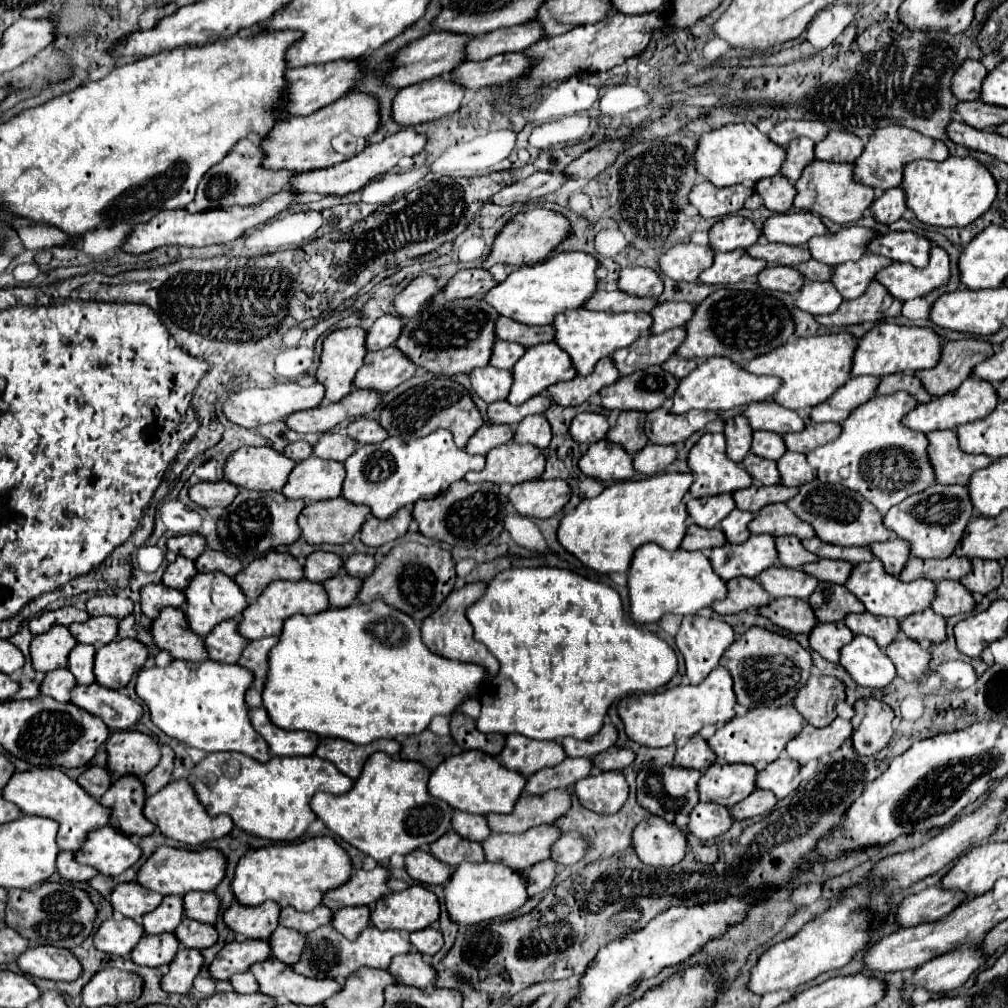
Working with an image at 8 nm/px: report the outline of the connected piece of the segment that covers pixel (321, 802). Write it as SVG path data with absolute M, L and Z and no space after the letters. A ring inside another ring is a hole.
M373 753L349 793L315 793L311 809L341 839L365 855L371 855L377 863L385 863L395 853L409 855L409 851L437 841L451 827L453 809L429 795L429 775L431 771L419 761L391 759L387 753Z

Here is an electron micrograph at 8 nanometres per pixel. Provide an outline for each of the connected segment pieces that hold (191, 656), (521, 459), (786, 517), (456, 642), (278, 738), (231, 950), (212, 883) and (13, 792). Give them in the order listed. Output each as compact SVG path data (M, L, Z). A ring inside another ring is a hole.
M175 607L161 609L159 617L153 621L151 633L155 645L167 649L175 659L183 659L183 661L209 659L209 653L205 653L203 637L189 631L189 623L181 609Z
M509 441L507 445L495 447L487 453L487 465L483 471L471 471L465 475L465 479L469 483L491 481L499 485L517 485L539 479L541 471L545 471L545 457L537 447Z
M773 503L763 507L757 513L757 517L749 523L749 529L751 533L769 533L773 537L777 535L795 535L799 539L815 537L813 527L797 519L797 515L793 515L793 511L785 507L785 503Z
M477 581L477 583L467 583L461 589L455 589L449 593L449 599L445 599L445 603L441 603L441 607L437 607L437 611L433 615L429 615L429 619L423 621L421 625L421 635L425 645L447 659L457 659L457 661L469 661L469 663L477 663L483 665L487 669L487 677L495 677L499 671L499 661L487 651L487 647L479 641L473 639L473 627L467 621L467 607L473 605L473 601L477 603L481 599L481 595L485 593L487 583Z
M265 707L249 709L249 717L257 733L265 737L273 755L313 755L319 737L309 735L309 731L285 731L271 723Z
M241 939L227 943L215 961L209 965L213 979L231 979L237 973L249 971L253 963L269 959L269 941L261 939Z
M159 847L139 869L137 883L161 895L187 895L189 891L215 891L215 887L225 877L225 867L227 867L227 859L217 849L191 851L191 849Z
M35 767L23 773L15 773L5 785L3 797L15 803L27 815L43 815L55 819L59 823L57 845L63 851L77 851L85 843L87 833L105 827L111 815L111 811L105 805L87 795L75 779L71 779L57 767Z

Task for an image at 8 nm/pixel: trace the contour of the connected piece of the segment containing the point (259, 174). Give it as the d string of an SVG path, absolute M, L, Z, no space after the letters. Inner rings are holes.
M241 139L241 143L237 143L237 147L233 147L233 151L229 151L229 155L221 163L217 163L205 173L205 179L201 179L197 187L197 195L189 203L187 211L207 211L213 207L229 207L229 205L253 205L267 199L273 193L283 191L283 187L287 185L293 173L265 171L261 167L261 159L263 159L263 153L259 145L251 143L249 139Z

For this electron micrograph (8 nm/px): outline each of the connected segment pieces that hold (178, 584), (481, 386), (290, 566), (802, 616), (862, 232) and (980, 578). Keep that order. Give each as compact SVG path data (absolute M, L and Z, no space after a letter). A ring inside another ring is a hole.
M177 557L173 563L167 565L167 571L163 575L163 585L183 591L189 585L189 579L193 579L193 573L197 573L195 561Z
M493 365L479 367L469 373L473 391L487 403L501 401L509 395L509 387L513 385L513 375L511 371L495 369Z
M269 551L263 557L251 561L237 577L237 585L243 589L249 601L259 599L261 591L277 579L299 581L303 577L303 565L291 553ZM299 573L299 575L297 575Z
M771 599L759 609L761 615L769 617L785 633L809 633L817 625L813 609L803 599Z
M843 227L837 233L827 233L821 237L813 237L809 241L809 251L813 259L837 267L845 261L857 261L867 253L869 243L877 237L873 229L867 227Z
M971 559L973 563L973 571L961 579L961 583L973 591L973 593L989 593L993 589L997 589L1003 581L1003 573L1001 573L1001 565L999 561L987 561L987 559Z

